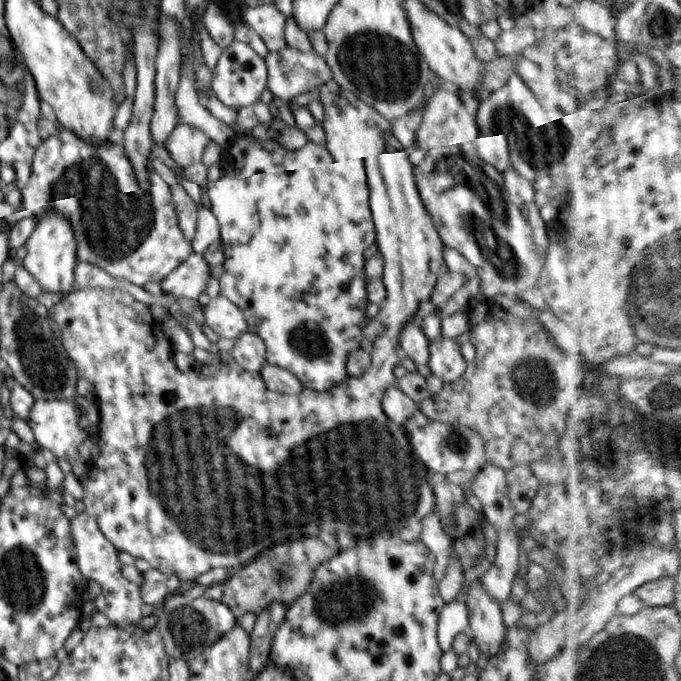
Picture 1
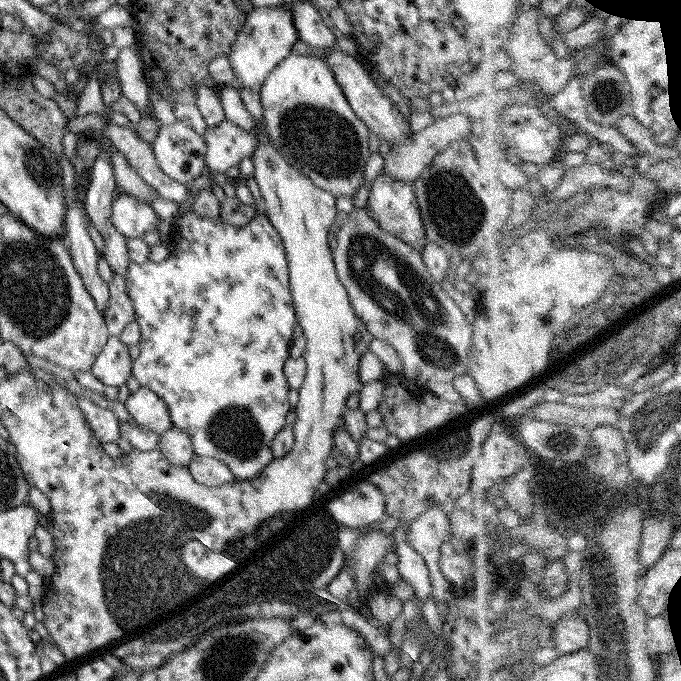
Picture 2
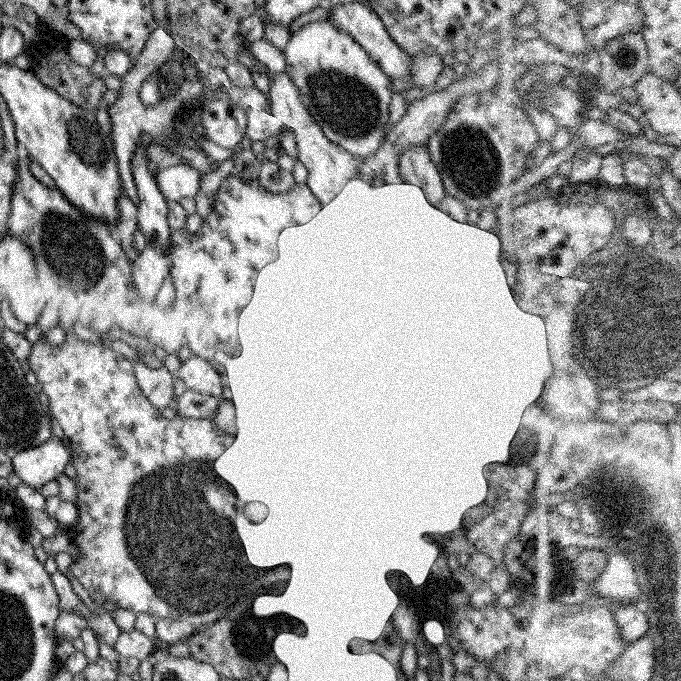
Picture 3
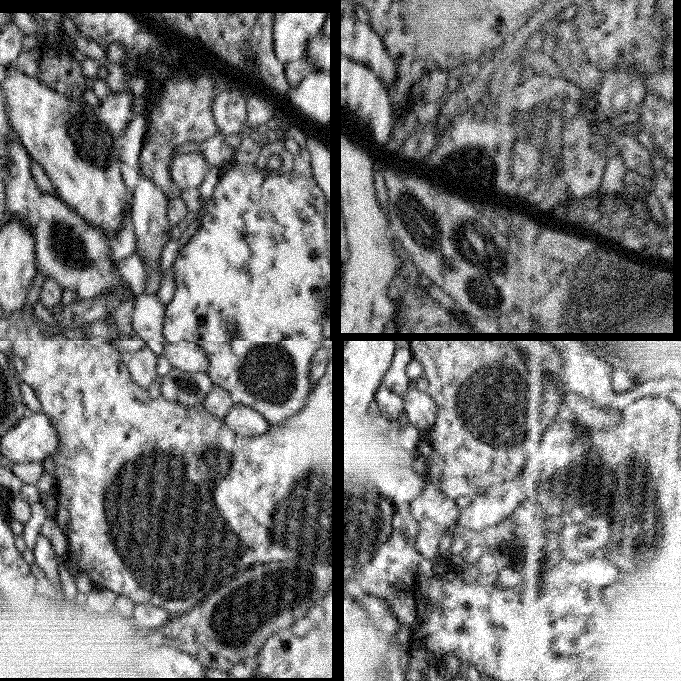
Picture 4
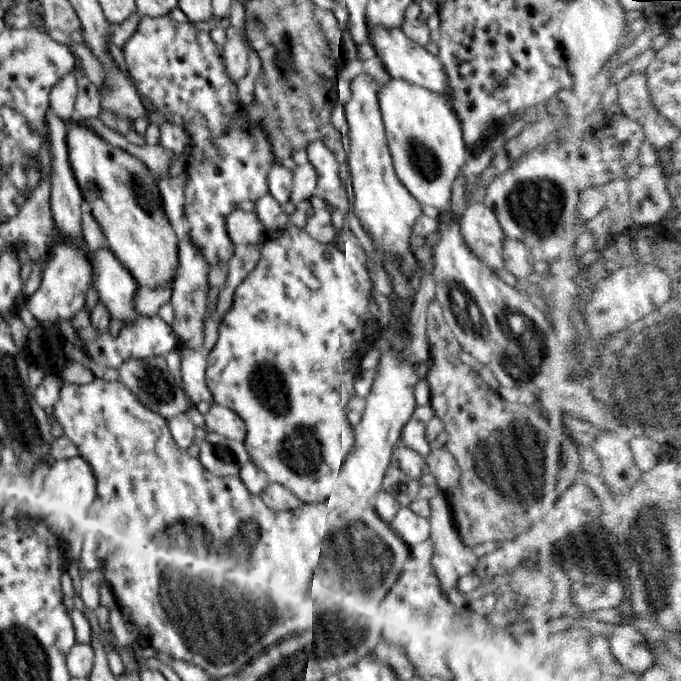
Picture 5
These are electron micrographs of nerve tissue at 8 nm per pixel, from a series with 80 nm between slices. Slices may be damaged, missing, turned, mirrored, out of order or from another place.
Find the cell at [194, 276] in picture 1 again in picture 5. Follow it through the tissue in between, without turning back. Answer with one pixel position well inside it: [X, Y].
[195, 364]

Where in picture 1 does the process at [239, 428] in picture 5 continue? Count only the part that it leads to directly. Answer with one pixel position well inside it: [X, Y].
[224, 317]

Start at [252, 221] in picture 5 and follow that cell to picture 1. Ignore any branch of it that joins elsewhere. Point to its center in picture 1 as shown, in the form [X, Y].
[187, 146]

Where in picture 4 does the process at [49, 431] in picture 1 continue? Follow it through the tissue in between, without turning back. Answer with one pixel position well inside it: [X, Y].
[34, 439]

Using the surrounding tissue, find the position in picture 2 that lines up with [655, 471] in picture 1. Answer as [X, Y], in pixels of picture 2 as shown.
[562, 517]

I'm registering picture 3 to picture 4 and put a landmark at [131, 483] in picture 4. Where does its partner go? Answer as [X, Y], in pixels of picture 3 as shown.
[155, 500]

